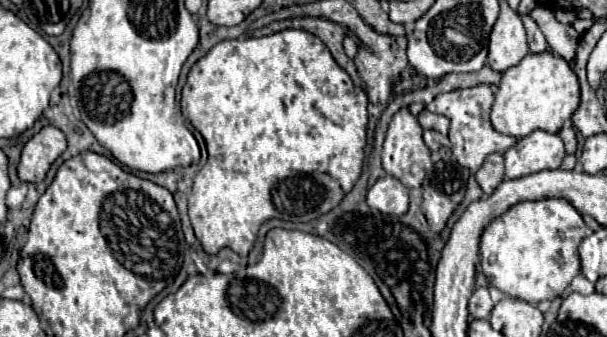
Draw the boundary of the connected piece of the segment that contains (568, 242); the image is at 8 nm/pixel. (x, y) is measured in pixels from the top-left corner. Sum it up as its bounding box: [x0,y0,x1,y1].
[480,198,588,304]

